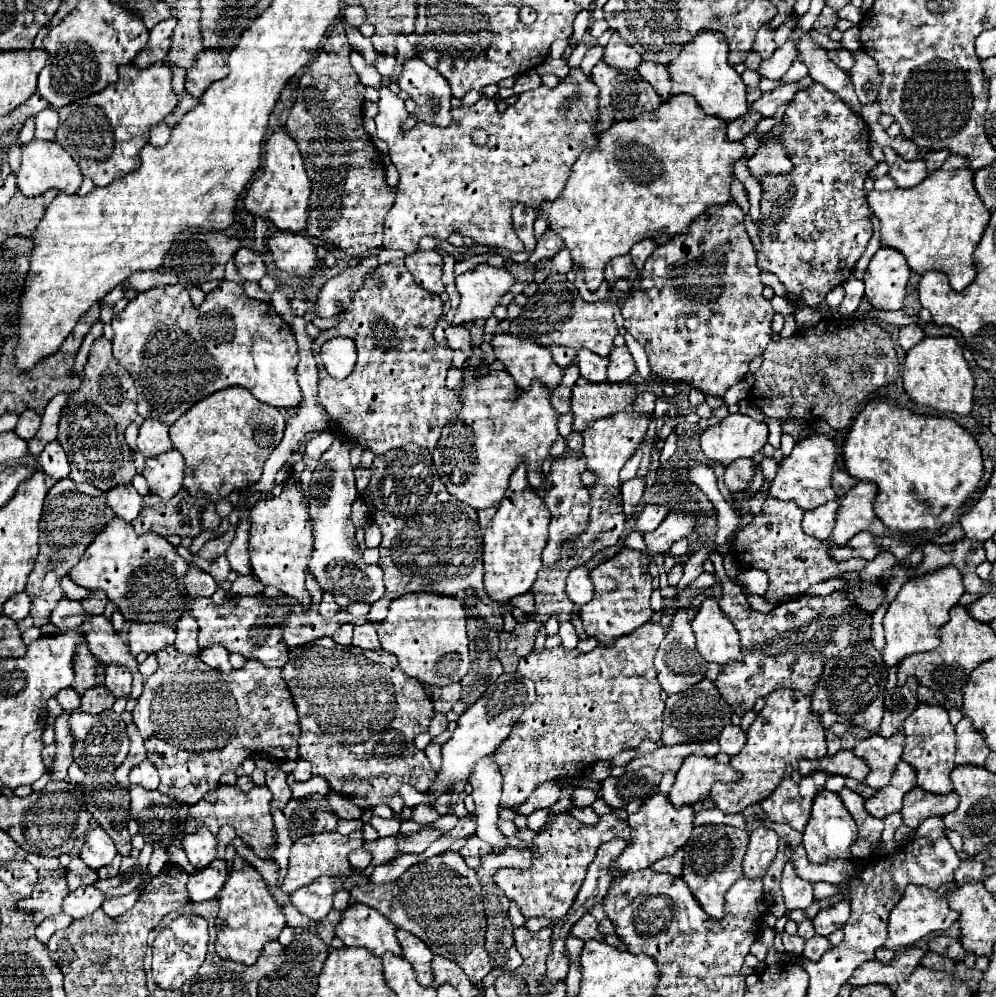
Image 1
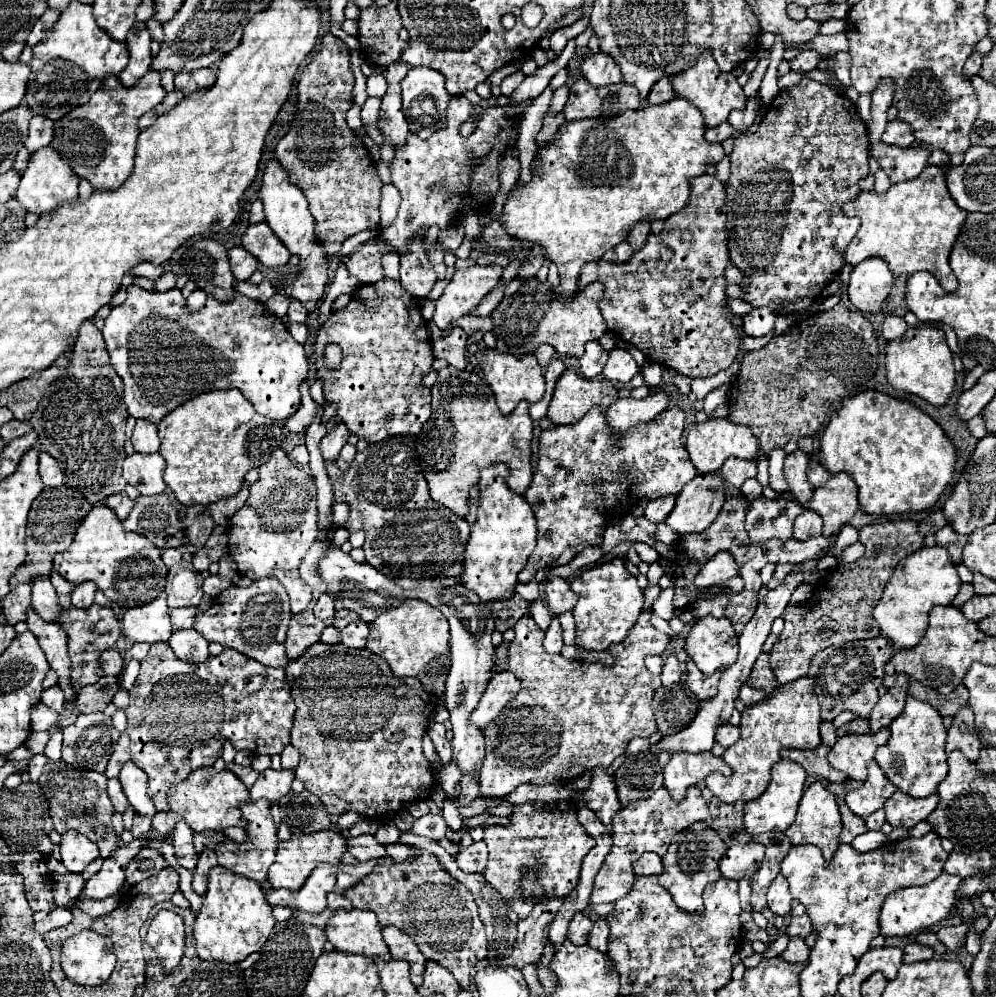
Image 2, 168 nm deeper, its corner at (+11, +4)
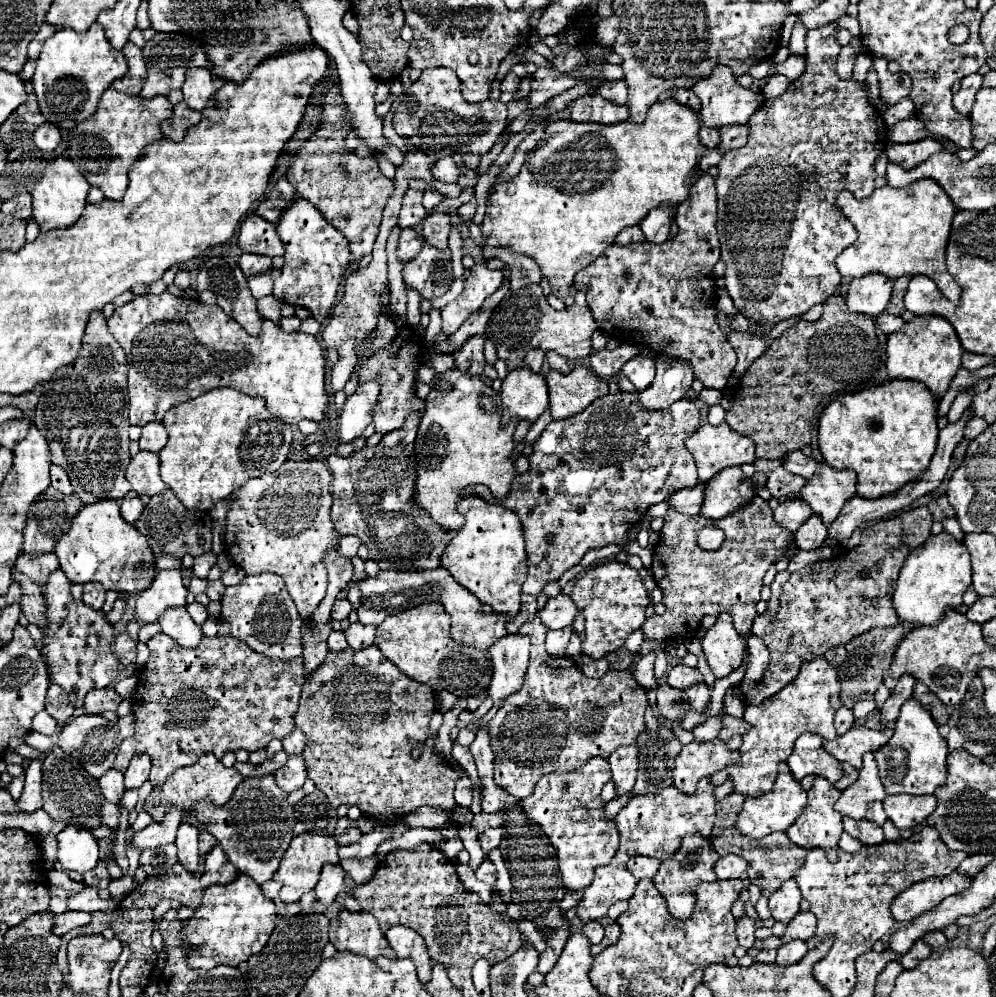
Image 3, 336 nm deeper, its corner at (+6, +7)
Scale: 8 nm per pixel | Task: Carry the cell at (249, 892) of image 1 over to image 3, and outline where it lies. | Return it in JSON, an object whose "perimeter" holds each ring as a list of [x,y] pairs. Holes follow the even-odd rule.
{"perimeter":[[[238,874],[234,882],[214,884],[204,890],[202,906],[194,918],[186,920],[184,934],[192,946],[190,968],[214,968],[220,964],[238,966],[248,956],[258,954],[276,926],[276,906],[262,894],[262,888],[248,876]]]}

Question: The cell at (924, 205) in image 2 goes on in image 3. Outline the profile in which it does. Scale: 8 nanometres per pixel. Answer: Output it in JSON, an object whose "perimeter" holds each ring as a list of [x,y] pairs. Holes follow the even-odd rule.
{"perimeter":[[[916,180],[900,190],[882,186],[876,188],[866,200],[856,200],[852,192],[844,190],[836,202],[844,216],[858,230],[856,242],[836,258],[836,268],[844,278],[860,278],[868,272],[882,272],[892,280],[904,274],[924,274],[938,284],[946,298],[952,302],[958,300],[960,286],[946,272],[944,264],[952,220],[958,210],[952,206],[950,196],[940,190],[940,184],[936,180]]]}

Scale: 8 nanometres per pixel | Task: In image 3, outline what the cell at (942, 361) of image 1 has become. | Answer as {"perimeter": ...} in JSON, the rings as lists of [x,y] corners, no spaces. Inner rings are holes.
{"perimeter":[[[916,316],[914,320],[906,322],[900,332],[888,336],[886,370],[890,378],[904,378],[926,384],[926,388],[936,398],[942,398],[960,368],[962,354],[964,348],[956,336],[954,326],[948,320],[938,316]]]}

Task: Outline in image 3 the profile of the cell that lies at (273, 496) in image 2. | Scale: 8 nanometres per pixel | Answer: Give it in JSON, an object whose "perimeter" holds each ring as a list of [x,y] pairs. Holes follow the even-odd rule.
{"perimeter":[[[286,460],[276,472],[268,472],[260,478],[248,480],[242,488],[238,488],[236,502],[232,504],[226,518],[226,550],[232,556],[234,564],[238,564],[244,572],[274,572],[284,578],[286,588],[298,608],[302,618],[308,618],[320,600],[326,594],[326,568],[320,562],[324,552],[332,546],[338,546],[340,536],[334,532],[334,524],[330,520],[330,482],[332,474],[328,466],[320,460]]]}

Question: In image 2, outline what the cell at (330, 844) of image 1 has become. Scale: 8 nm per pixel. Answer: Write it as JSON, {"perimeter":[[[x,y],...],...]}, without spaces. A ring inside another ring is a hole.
{"perimeter":[[[317,831],[309,835],[291,835],[291,839],[281,841],[277,849],[277,859],[269,869],[269,885],[273,889],[289,889],[299,891],[303,887],[305,879],[311,875],[311,871],[319,863],[339,863],[341,855],[347,851],[347,841],[337,831]]]}

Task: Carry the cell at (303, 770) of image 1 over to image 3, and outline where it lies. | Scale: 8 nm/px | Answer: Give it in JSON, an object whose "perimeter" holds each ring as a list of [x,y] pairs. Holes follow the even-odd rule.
{"perimeter":[[[298,728],[290,736],[286,736],[282,742],[284,742],[284,752],[290,754],[290,756],[292,754],[302,754],[304,746],[306,746],[306,738]]]}

